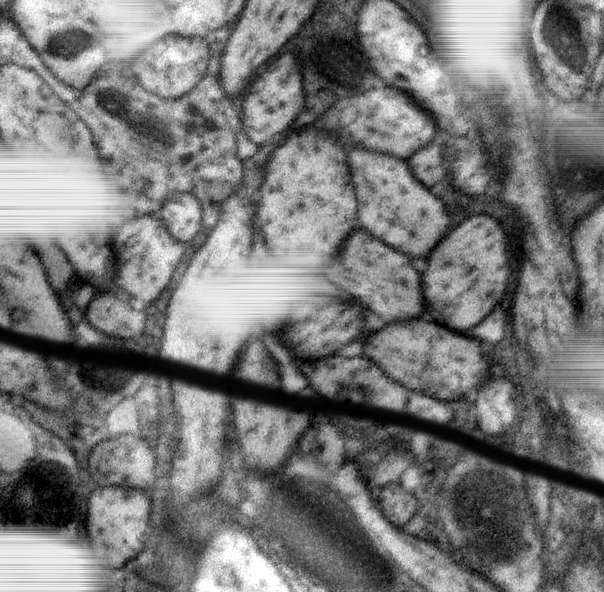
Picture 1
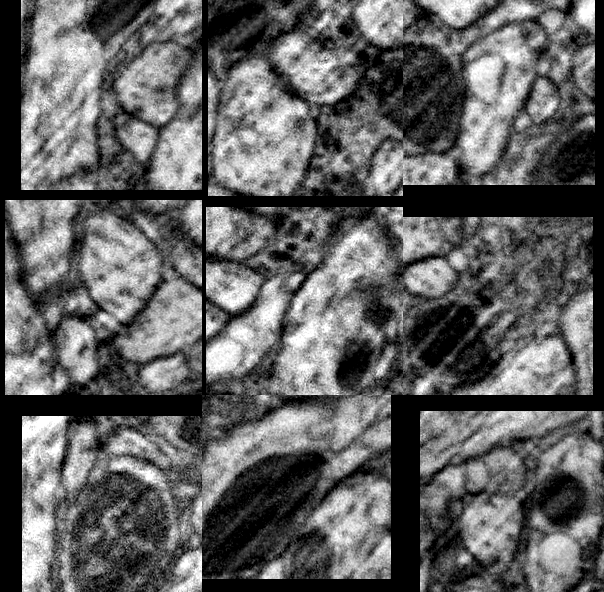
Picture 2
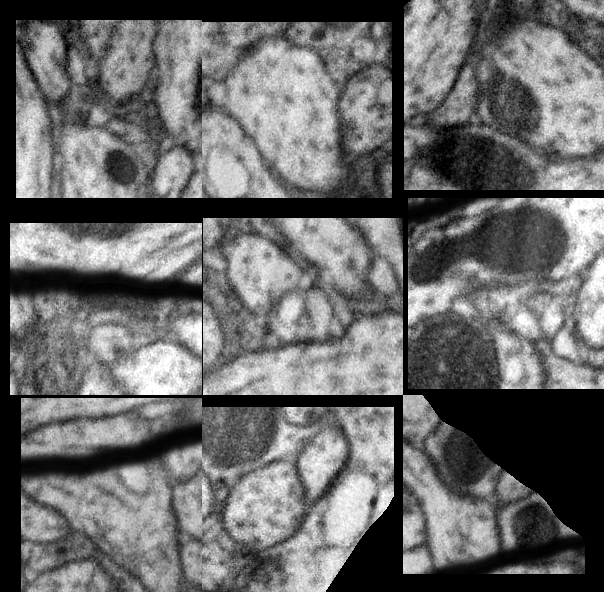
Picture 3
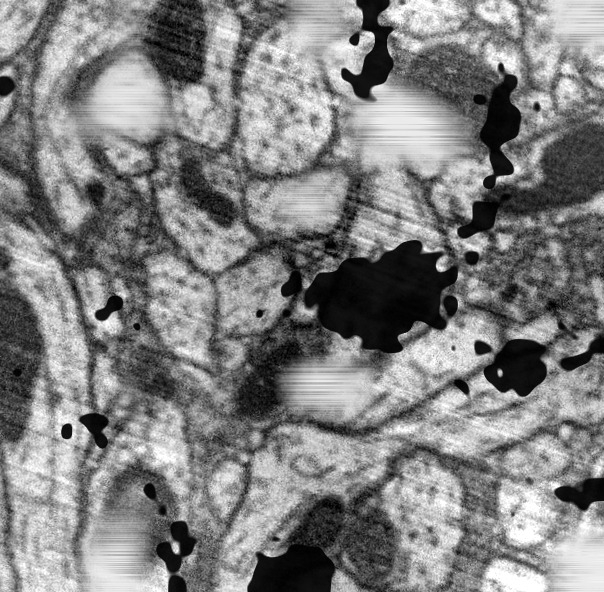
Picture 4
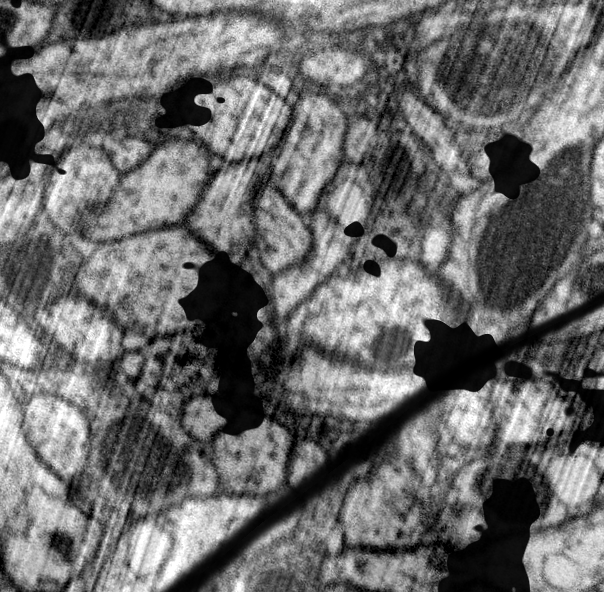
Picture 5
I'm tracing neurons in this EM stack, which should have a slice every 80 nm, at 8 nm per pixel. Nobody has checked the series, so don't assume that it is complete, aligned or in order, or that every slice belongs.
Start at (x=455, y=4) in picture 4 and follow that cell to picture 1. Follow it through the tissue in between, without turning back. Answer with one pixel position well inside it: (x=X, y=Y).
(x=170, y=68)

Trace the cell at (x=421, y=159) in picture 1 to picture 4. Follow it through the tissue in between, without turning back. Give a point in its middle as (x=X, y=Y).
(x=127, y=158)

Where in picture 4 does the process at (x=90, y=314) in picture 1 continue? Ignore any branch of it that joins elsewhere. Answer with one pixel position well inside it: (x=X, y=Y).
(x=470, y=246)

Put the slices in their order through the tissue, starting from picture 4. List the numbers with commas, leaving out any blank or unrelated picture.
4, 3, 2, 5, 1

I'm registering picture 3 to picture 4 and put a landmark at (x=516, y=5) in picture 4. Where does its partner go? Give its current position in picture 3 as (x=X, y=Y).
(x=341, y=444)

